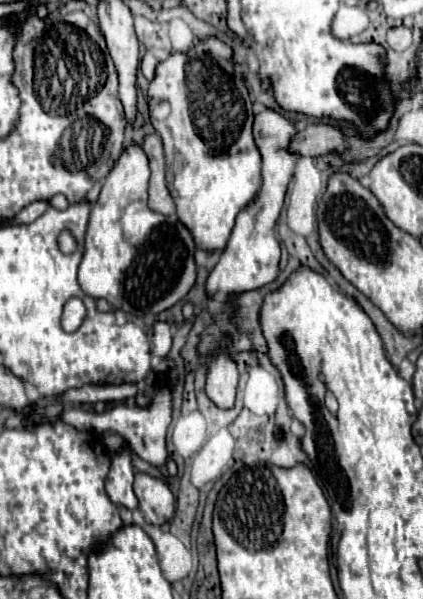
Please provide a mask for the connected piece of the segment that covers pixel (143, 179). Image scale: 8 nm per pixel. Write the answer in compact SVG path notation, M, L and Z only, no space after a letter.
M129 146L123 150L121 158L115 162L113 170L109 172L109 176L105 178L103 182L103 188L101 188L101 194L99 194L99 200L97 204L93 204L91 208L91 216L89 216L89 224L87 224L87 234L85 234L85 252L83 252L83 260L79 264L79 272L77 272L77 282L79 286L83 288L83 292L91 298L105 298L109 304L113 304L117 310L123 310L125 314L131 314L131 316L157 316L161 312L165 312L167 308L171 308L173 304L177 304L181 298L187 296L187 292L191 290L191 286L195 284L195 260L193 260L193 254L195 254L195 242L191 238L191 234L187 232L187 228L177 220L175 216L175 226L173 226L173 216L163 216L163 214L157 214L153 212L151 208L147 208L147 182L149 182L149 162L147 162L147 156L143 152L141 146Z

